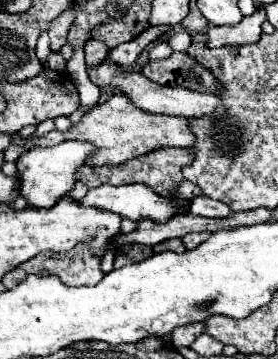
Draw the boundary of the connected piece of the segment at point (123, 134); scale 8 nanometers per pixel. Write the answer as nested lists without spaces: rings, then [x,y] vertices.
[[[125,94],[111,96],[107,102],[97,104],[91,112],[87,112],[79,124],[69,128],[67,132],[49,132],[41,138],[35,138],[33,146],[55,146],[63,140],[85,140],[95,146],[99,146],[95,158],[91,158],[91,166],[103,166],[103,164],[123,164],[131,158],[143,156],[147,152],[165,148],[165,146],[177,146],[177,148],[193,148],[195,146],[195,134],[189,128],[189,120],[183,116],[165,116],[165,114],[149,114],[137,108]]]

